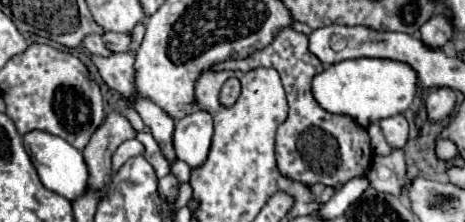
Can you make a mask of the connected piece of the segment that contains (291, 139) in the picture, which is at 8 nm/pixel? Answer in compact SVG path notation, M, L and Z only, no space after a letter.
M291 28L279 30L275 40L267 44L265 48L249 54L243 60L223 60L219 64L213 64L213 72L221 70L253 70L259 66L271 66L279 72L283 88L287 92L289 102L289 116L287 120L277 128L277 144L275 144L275 156L279 172L285 178L299 180L305 186L331 186L335 190L343 188L351 178L365 176L367 168L371 166L373 152L369 146L369 134L363 126L359 126L349 116L337 116L331 112L325 112L311 94L311 78L323 70L323 64L317 56L313 56L307 48L307 36L299 34Z

